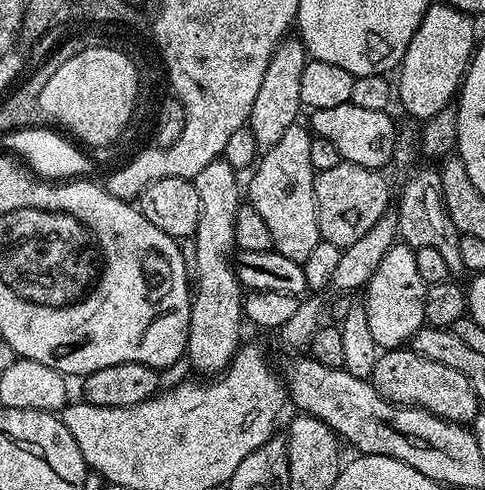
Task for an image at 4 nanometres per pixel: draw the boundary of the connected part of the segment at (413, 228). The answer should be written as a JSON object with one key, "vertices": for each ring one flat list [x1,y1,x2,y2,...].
{"vertices":[[424,168,416,170,404,182,404,187,400,190,400,207,397,207,398,228,400,229,399,237,403,239,407,245,413,248,434,248,442,257,446,259,449,275,460,276,465,273,462,264,462,251,459,250,461,231,454,228,454,220,450,220,450,212,446,212,446,200,442,196,442,180,440,179,439,169]]}

